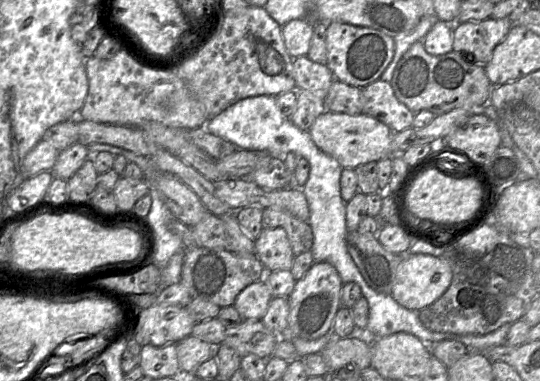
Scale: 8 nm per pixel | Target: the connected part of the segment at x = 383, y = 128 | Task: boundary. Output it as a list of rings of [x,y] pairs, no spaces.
[[[325,110],[317,116],[308,132],[316,146],[335,158],[343,168],[355,169],[362,164],[393,156],[391,141],[394,132],[384,123],[366,114],[348,115]]]

